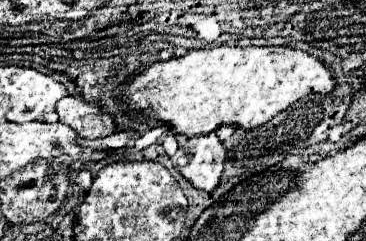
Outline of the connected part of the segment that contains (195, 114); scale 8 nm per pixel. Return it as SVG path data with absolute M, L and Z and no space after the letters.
M288 45L278 47L210 47L210 49L192 49L184 57L172 57L168 61L152 63L144 73L140 73L126 89L124 101L130 109L142 111L146 115L156 115L172 127L174 135L208 135L220 125L232 123L242 129L252 129L264 125L268 119L276 117L288 105L298 101L308 93L330 93L336 87L336 77L330 67L326 67L318 57L302 49L292 49Z

